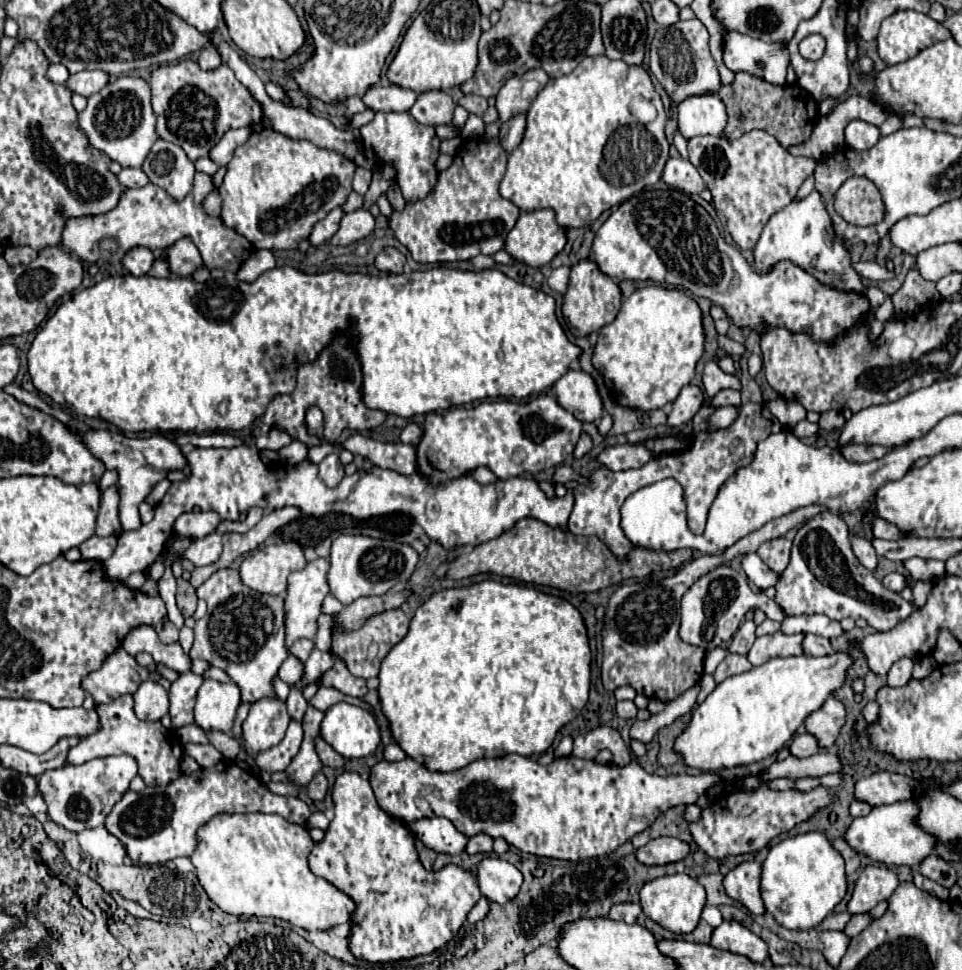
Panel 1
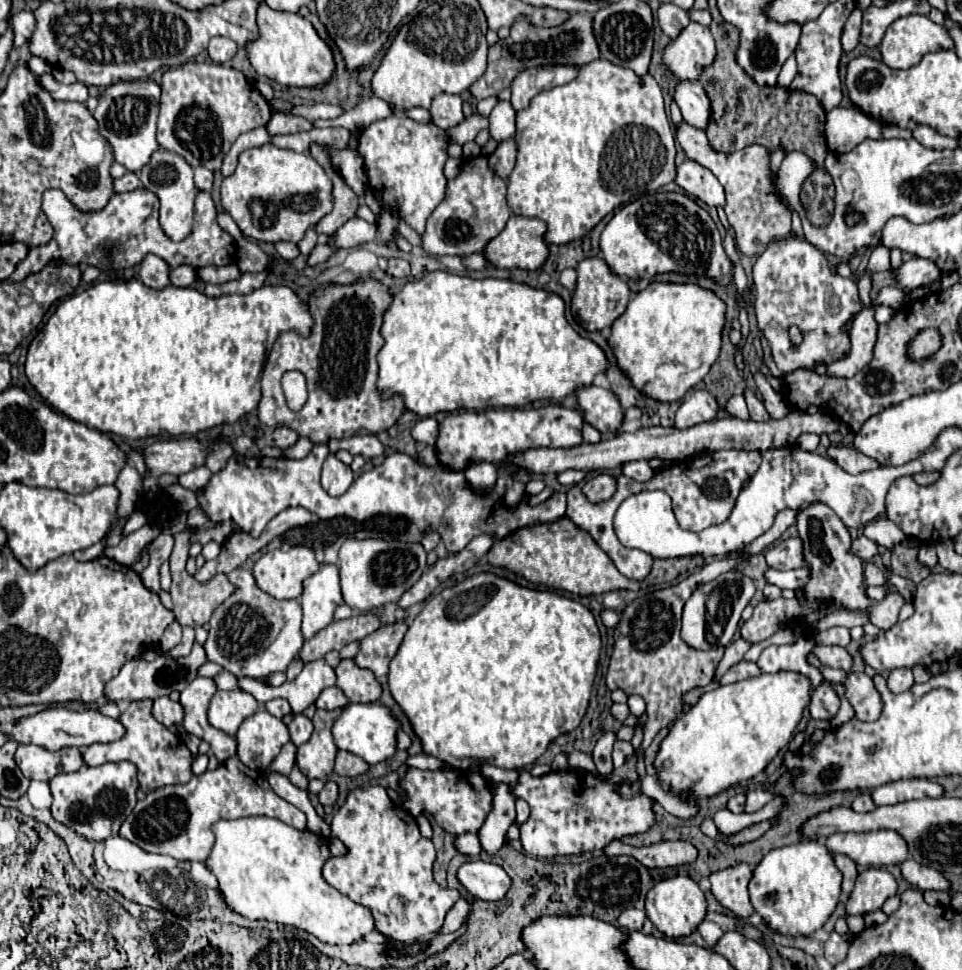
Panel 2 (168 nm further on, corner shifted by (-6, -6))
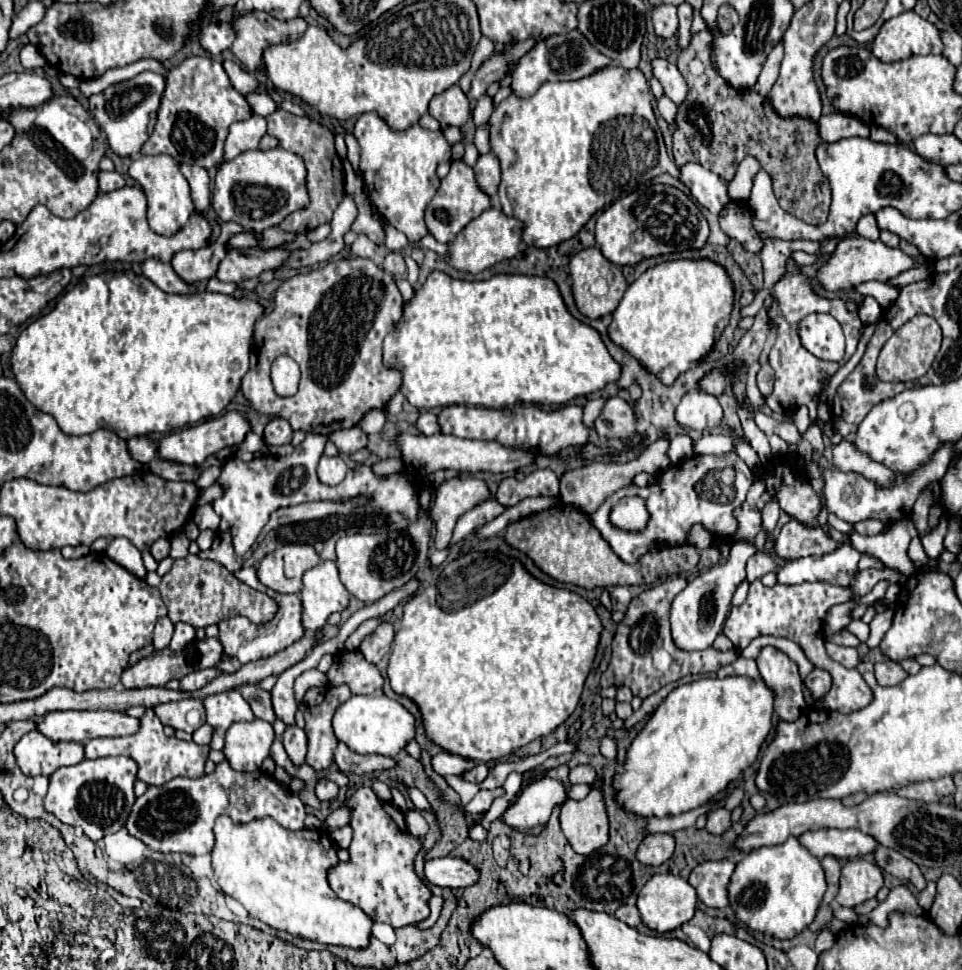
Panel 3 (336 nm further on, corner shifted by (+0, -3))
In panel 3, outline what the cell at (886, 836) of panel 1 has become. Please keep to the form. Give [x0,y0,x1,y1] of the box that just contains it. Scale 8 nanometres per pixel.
[799,830,879,860]

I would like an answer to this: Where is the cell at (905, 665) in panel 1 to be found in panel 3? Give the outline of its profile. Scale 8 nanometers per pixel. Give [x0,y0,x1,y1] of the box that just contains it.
[875,662,907,686]

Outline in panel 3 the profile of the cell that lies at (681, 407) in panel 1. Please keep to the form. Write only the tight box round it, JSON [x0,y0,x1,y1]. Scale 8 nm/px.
[675,390,723,430]

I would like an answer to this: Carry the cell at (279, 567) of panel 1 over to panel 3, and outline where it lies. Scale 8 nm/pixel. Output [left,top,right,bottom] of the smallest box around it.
[257,543,319,594]

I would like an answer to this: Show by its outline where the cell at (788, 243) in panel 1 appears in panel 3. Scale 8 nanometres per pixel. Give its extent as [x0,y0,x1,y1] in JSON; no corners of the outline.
[765,258,863,420]

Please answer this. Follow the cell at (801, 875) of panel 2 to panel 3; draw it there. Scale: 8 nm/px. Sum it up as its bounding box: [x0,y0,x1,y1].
[729,836,827,940]

